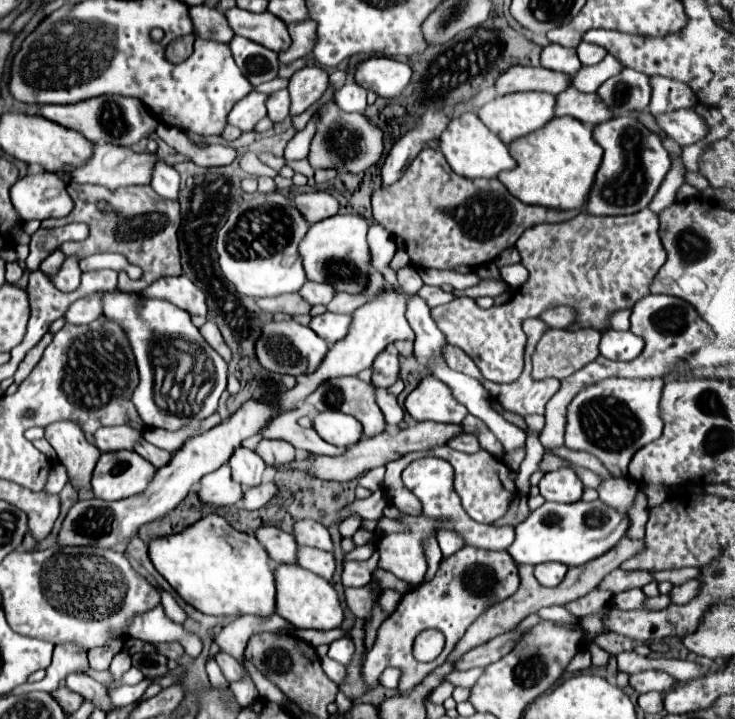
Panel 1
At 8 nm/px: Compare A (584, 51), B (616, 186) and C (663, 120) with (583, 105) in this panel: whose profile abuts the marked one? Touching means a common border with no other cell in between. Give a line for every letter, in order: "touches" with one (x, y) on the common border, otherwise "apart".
A: apart
B: touches (603, 122)
C: apart

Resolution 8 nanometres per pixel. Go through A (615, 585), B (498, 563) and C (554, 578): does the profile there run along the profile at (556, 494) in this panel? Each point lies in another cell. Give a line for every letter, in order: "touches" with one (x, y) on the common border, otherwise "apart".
A: apart
B: apart
C: apart

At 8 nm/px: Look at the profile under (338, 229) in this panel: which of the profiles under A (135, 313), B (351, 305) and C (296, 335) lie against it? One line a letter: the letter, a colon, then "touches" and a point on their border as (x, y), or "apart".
A: apart
B: touches (351, 293)
C: apart

